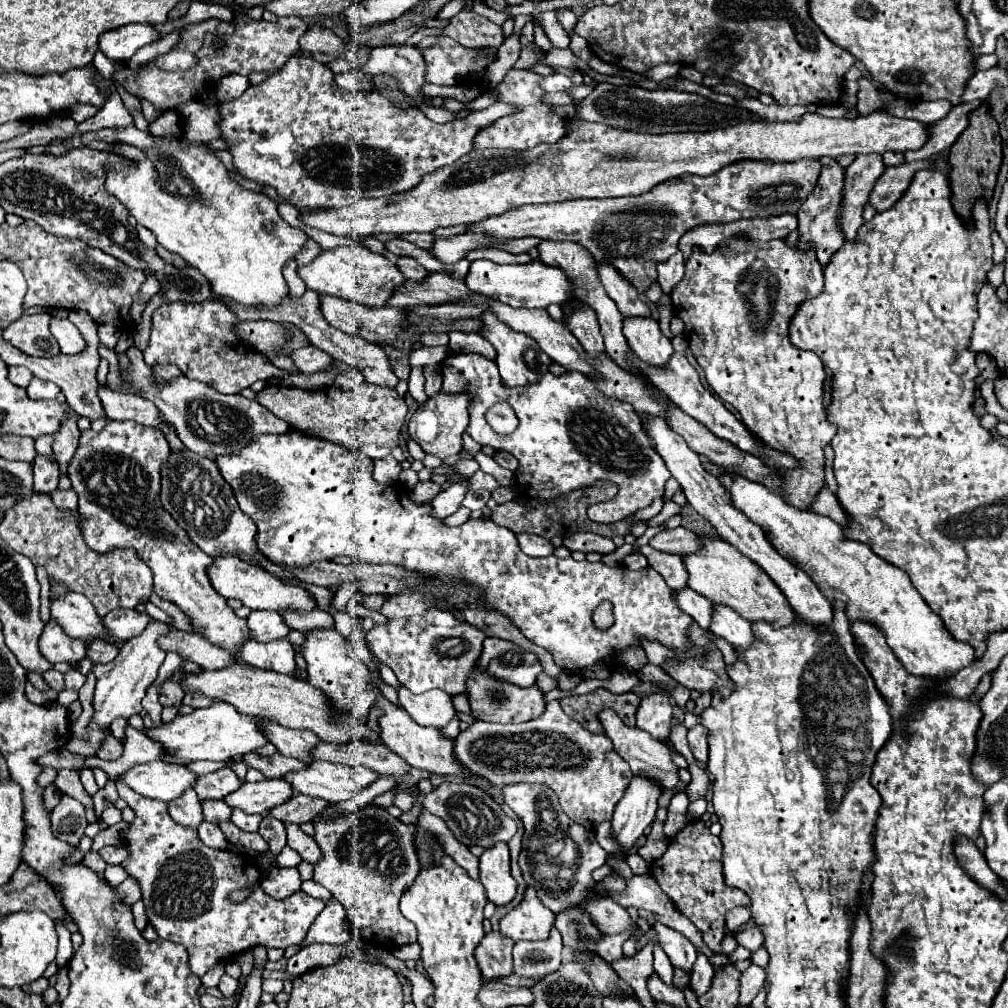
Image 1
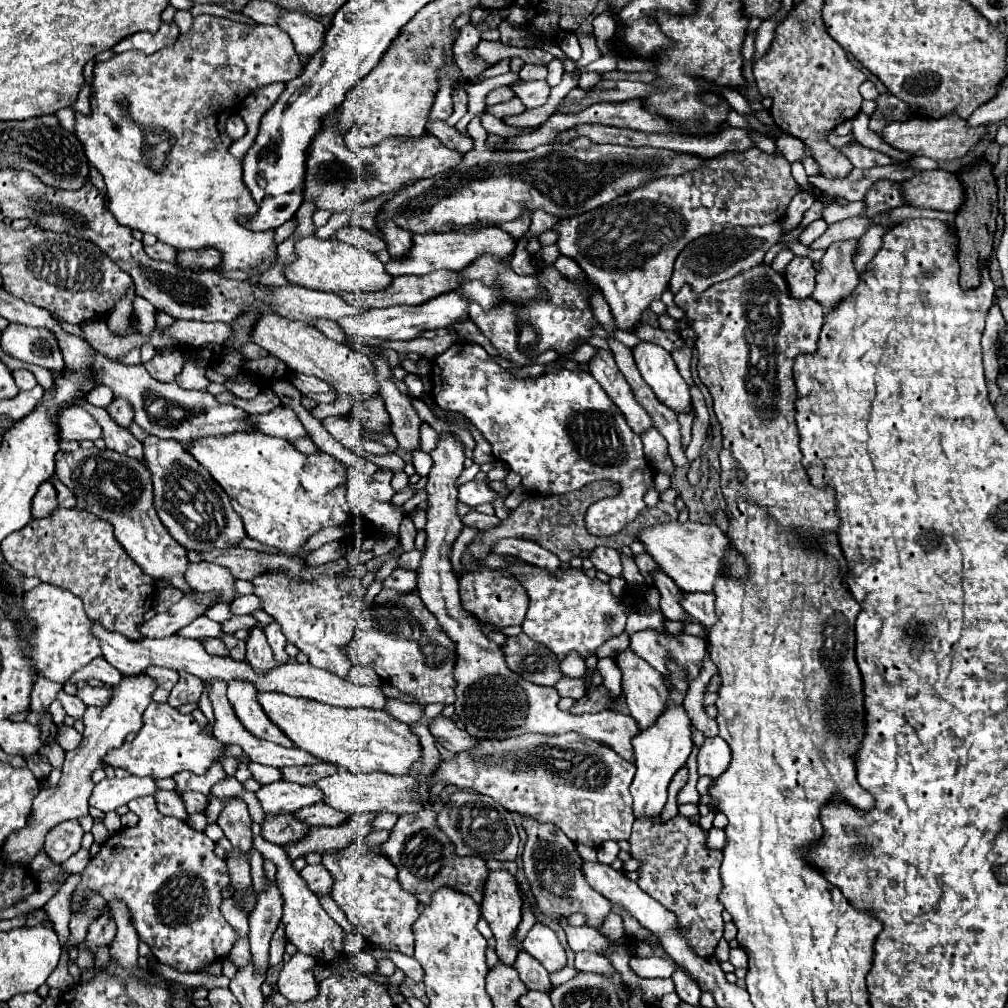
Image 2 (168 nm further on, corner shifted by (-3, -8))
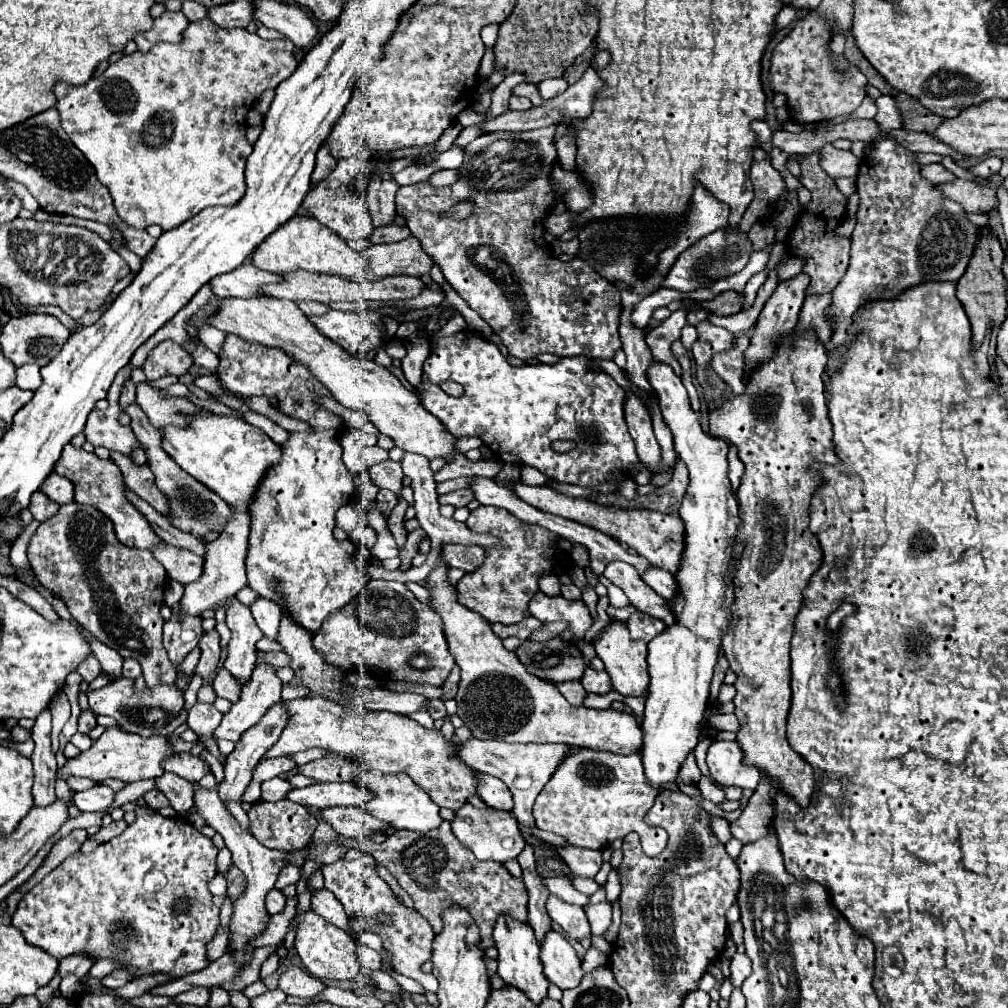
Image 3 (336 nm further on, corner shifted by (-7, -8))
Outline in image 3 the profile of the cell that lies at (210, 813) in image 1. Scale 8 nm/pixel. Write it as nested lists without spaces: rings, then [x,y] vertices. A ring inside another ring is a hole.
[[[164,772],[156,780],[156,788],[166,794],[166,798],[170,800],[170,806],[182,818],[194,806],[194,786],[190,782],[186,782],[184,778],[180,778],[180,776],[174,776],[170,772]]]

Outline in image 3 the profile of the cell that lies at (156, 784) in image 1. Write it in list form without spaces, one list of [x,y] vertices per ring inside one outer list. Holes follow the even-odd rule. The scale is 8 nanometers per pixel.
[[[98,784],[86,792],[76,792],[74,794],[74,804],[82,812],[104,812],[114,804],[116,792],[110,786]]]

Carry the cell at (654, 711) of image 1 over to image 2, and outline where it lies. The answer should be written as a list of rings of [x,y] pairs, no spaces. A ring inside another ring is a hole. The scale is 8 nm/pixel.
[[[630,648],[620,650],[612,656],[622,670],[622,694],[628,704],[630,716],[638,722],[638,728],[648,728],[666,710],[668,690],[664,676],[650,668],[646,660],[634,656]]]

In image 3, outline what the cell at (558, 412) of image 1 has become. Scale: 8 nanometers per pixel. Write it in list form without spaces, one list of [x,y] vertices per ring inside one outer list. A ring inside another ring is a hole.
[[[462,330],[462,332],[458,332],[458,334],[450,336],[450,338],[438,338],[438,340],[436,340],[436,350],[434,350],[434,354],[428,356],[426,362],[424,362],[424,378],[422,378],[422,384],[418,386],[418,390],[422,392],[422,404],[424,404],[424,408],[426,408],[430,414],[434,414],[436,418],[440,418],[442,424],[446,424],[446,428],[448,428],[456,438],[460,438],[460,436],[478,436],[478,438],[492,450],[492,454],[494,454],[498,460],[506,462],[506,464],[532,466],[532,468],[540,470],[548,480],[568,482],[568,484],[576,484],[576,486],[600,486],[600,484],[604,484],[604,482],[618,482],[618,488],[616,488],[616,492],[614,492],[616,496],[622,496],[622,498],[626,498],[626,500],[634,500],[634,498],[638,496],[638,484],[636,484],[634,478],[630,476],[630,468],[632,468],[634,464],[638,464],[640,460],[638,460],[638,454],[636,454],[634,440],[632,440],[632,436],[628,434],[628,428],[626,428],[626,422],[624,422],[624,410],[622,410],[622,406],[624,406],[624,390],[614,382],[612,376],[608,376],[608,374],[604,374],[604,372],[592,370],[592,368],[590,368],[590,358],[586,358],[586,356],[562,358],[562,360],[556,362],[556,364],[530,364],[530,366],[518,366],[518,368],[516,368],[516,366],[510,366],[510,364],[506,362],[506,358],[502,356],[502,352],[498,350],[496,344],[484,340],[482,336],[478,336],[478,334],[472,332],[472,330]],[[444,380],[454,380],[454,382],[462,384],[464,394],[462,394],[460,398],[448,396],[448,394],[440,388],[440,382],[444,382]],[[554,440],[572,440],[572,442],[576,444],[576,448],[570,450],[570,452],[562,452],[562,454],[560,454],[560,452],[554,452],[554,450],[552,450],[552,442],[554,442]]]

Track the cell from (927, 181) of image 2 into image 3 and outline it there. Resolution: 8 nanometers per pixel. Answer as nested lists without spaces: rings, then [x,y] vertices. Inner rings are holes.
[[[994,174],[990,178],[986,178],[984,184],[980,182],[972,182],[972,180],[962,180],[956,178],[952,182],[944,182],[938,184],[936,188],[950,200],[958,202],[968,214],[982,214],[982,212],[990,212],[992,208],[998,206],[996,200],[996,190],[998,186],[1002,186],[1002,176]]]

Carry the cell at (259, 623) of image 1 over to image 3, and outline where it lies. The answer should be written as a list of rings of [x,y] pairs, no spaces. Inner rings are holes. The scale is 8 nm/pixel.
[[[258,658],[256,668],[250,676],[250,680],[242,686],[242,696],[234,704],[234,708],[224,716],[222,724],[216,728],[214,736],[232,740],[234,744],[240,740],[240,736],[258,724],[262,716],[280,700],[282,694],[282,682],[276,676],[276,666],[268,664],[266,660]]]

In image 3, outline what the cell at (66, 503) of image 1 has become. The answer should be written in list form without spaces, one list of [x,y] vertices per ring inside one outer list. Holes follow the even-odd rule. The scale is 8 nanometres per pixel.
[[[58,474],[50,476],[50,480],[46,480],[46,486],[42,484],[42,492],[48,494],[58,504],[68,504],[74,500],[74,484]]]

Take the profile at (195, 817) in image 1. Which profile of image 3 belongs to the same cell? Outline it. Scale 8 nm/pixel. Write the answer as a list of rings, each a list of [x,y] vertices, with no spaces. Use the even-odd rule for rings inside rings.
[[[154,788],[150,790],[150,792],[146,792],[146,794],[144,794],[144,800],[146,800],[146,804],[152,804],[150,808],[156,808],[156,810],[170,806],[168,798],[166,798],[158,788]]]

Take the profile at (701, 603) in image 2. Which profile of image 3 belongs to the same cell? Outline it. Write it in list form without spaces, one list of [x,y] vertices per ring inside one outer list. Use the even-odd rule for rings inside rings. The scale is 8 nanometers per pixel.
[[[652,568],[650,572],[646,572],[646,576],[642,576],[642,580],[654,590],[658,592],[662,598],[666,600],[674,600],[680,590],[678,590],[678,582],[674,576],[670,576],[670,572],[660,570],[660,568]]]

